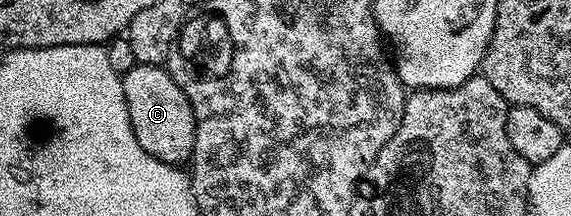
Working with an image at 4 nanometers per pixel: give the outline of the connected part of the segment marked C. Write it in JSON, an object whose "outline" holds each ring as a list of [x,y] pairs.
{"outline":[[[134,64],[124,71],[121,83],[139,148],[143,148],[147,156],[155,156],[155,160],[163,160],[172,166],[188,163],[195,144],[195,116],[183,88],[175,84],[168,69],[164,65]]]}

